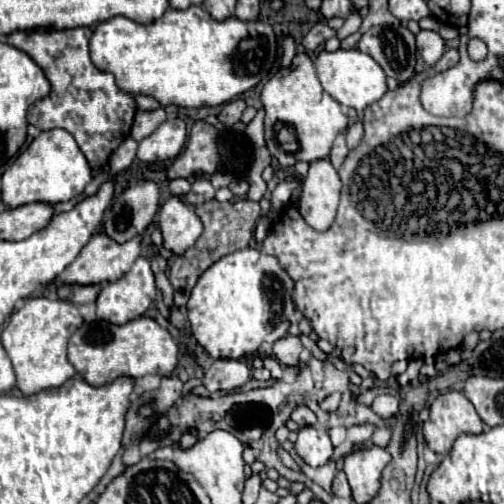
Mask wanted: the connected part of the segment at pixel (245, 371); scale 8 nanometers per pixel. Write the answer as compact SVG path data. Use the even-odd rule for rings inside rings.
M215 360L209 370L205 370L203 386L209 392L231 392L235 388L241 388L251 376L251 370L241 360Z

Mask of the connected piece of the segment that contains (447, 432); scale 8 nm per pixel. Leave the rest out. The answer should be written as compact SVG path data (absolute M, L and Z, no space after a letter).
M445 392L433 404L429 420L423 424L423 436L427 446L437 454L447 454L461 434L481 434L483 420L475 406L463 392Z

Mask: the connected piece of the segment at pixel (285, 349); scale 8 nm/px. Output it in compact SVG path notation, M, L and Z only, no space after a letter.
M287 336L287 338L283 338L283 342L275 342L275 346L273 346L273 354L277 356L277 360L291 368L301 366L301 358L299 358L301 350L303 350L303 346L301 346L299 338L295 338L295 336Z

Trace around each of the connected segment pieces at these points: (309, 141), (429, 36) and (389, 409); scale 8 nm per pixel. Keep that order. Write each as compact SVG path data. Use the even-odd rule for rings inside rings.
M297 54L289 70L279 70L261 92L261 102L265 106L265 142L271 152L279 160L283 168L295 166L295 162L315 162L327 158L333 146L333 140L349 128L349 118L343 114L341 106L323 90L313 62L309 62L307 54ZM281 124L291 126L297 132L299 152L291 154L281 150L277 142L277 130Z
M421 30L417 34L417 66L415 70L427 70L433 66L445 52L445 40L433 30Z
M383 394L383 396L377 396L371 404L373 412L381 418L393 418L397 416L399 412L399 398L397 396L391 396L391 394Z

